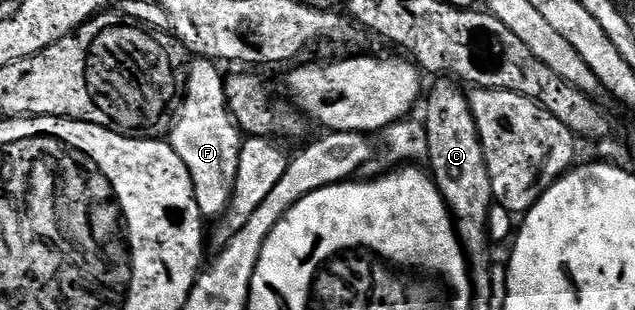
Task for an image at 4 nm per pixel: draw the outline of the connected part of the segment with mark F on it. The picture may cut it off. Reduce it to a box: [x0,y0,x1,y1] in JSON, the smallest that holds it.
[169,58,241,218]

